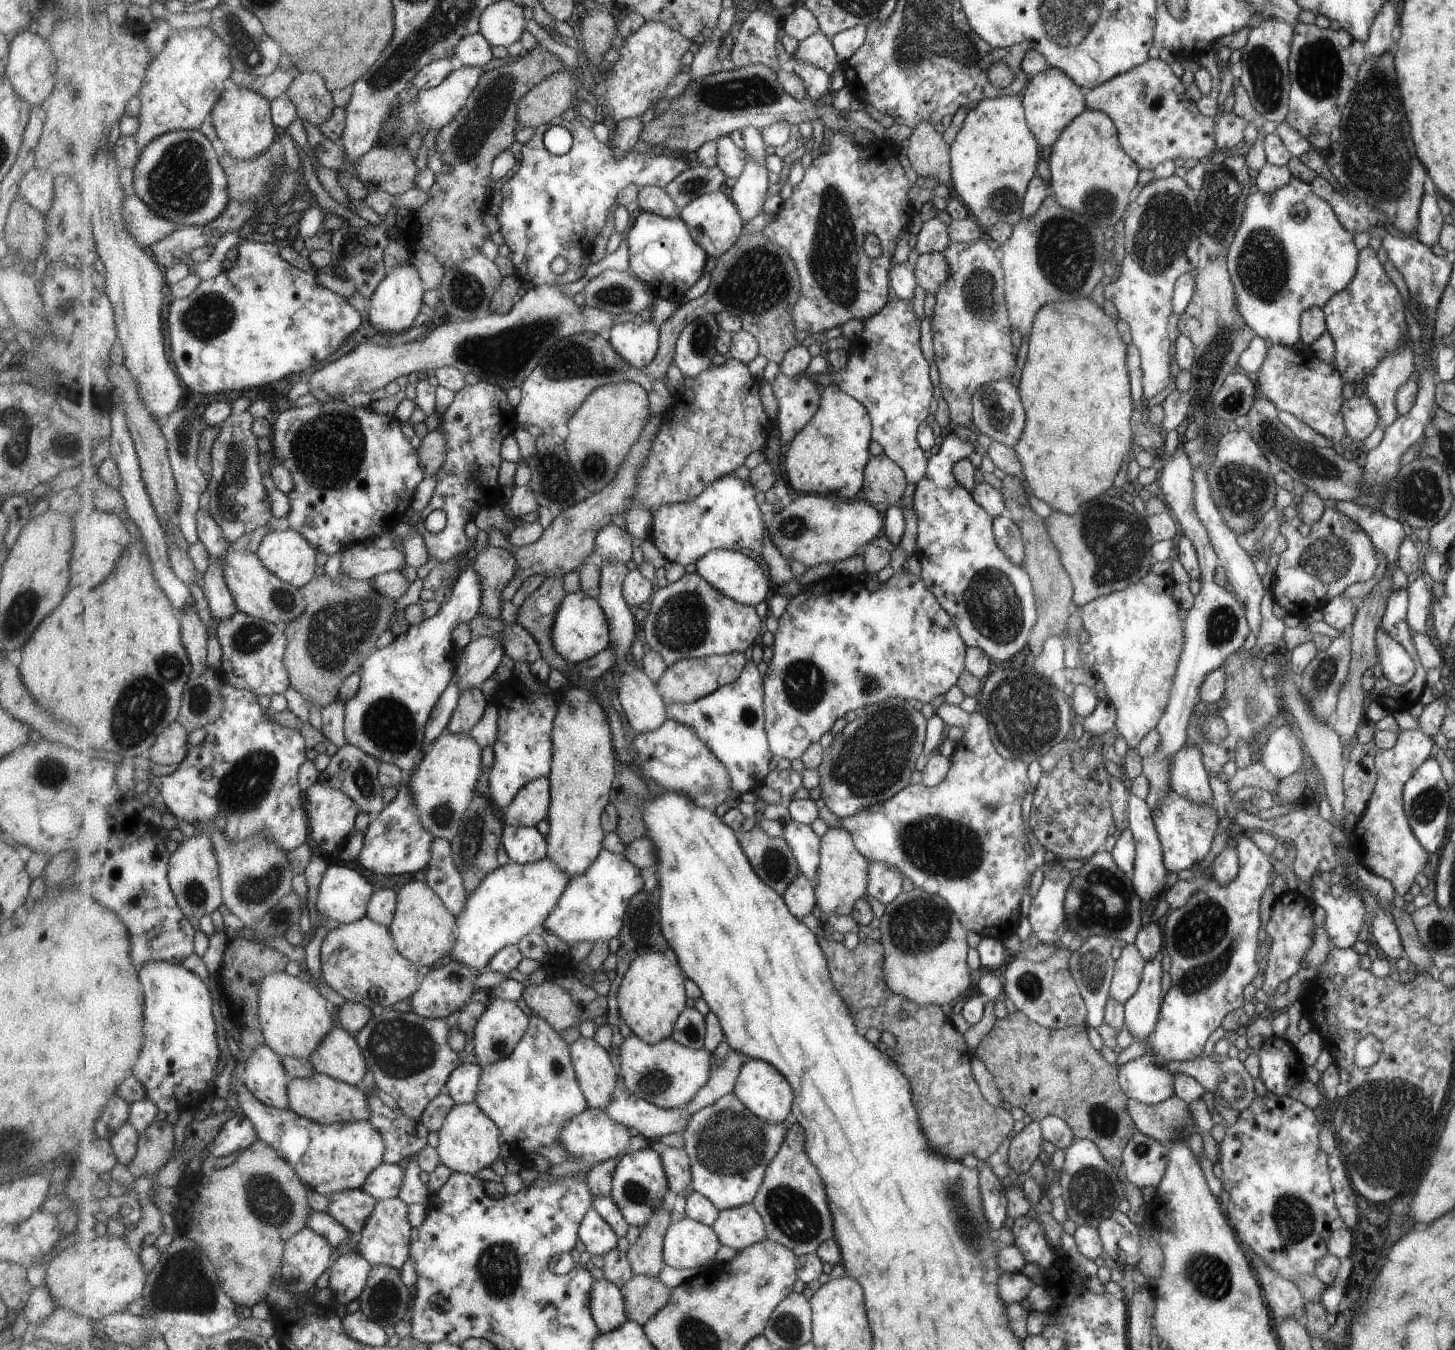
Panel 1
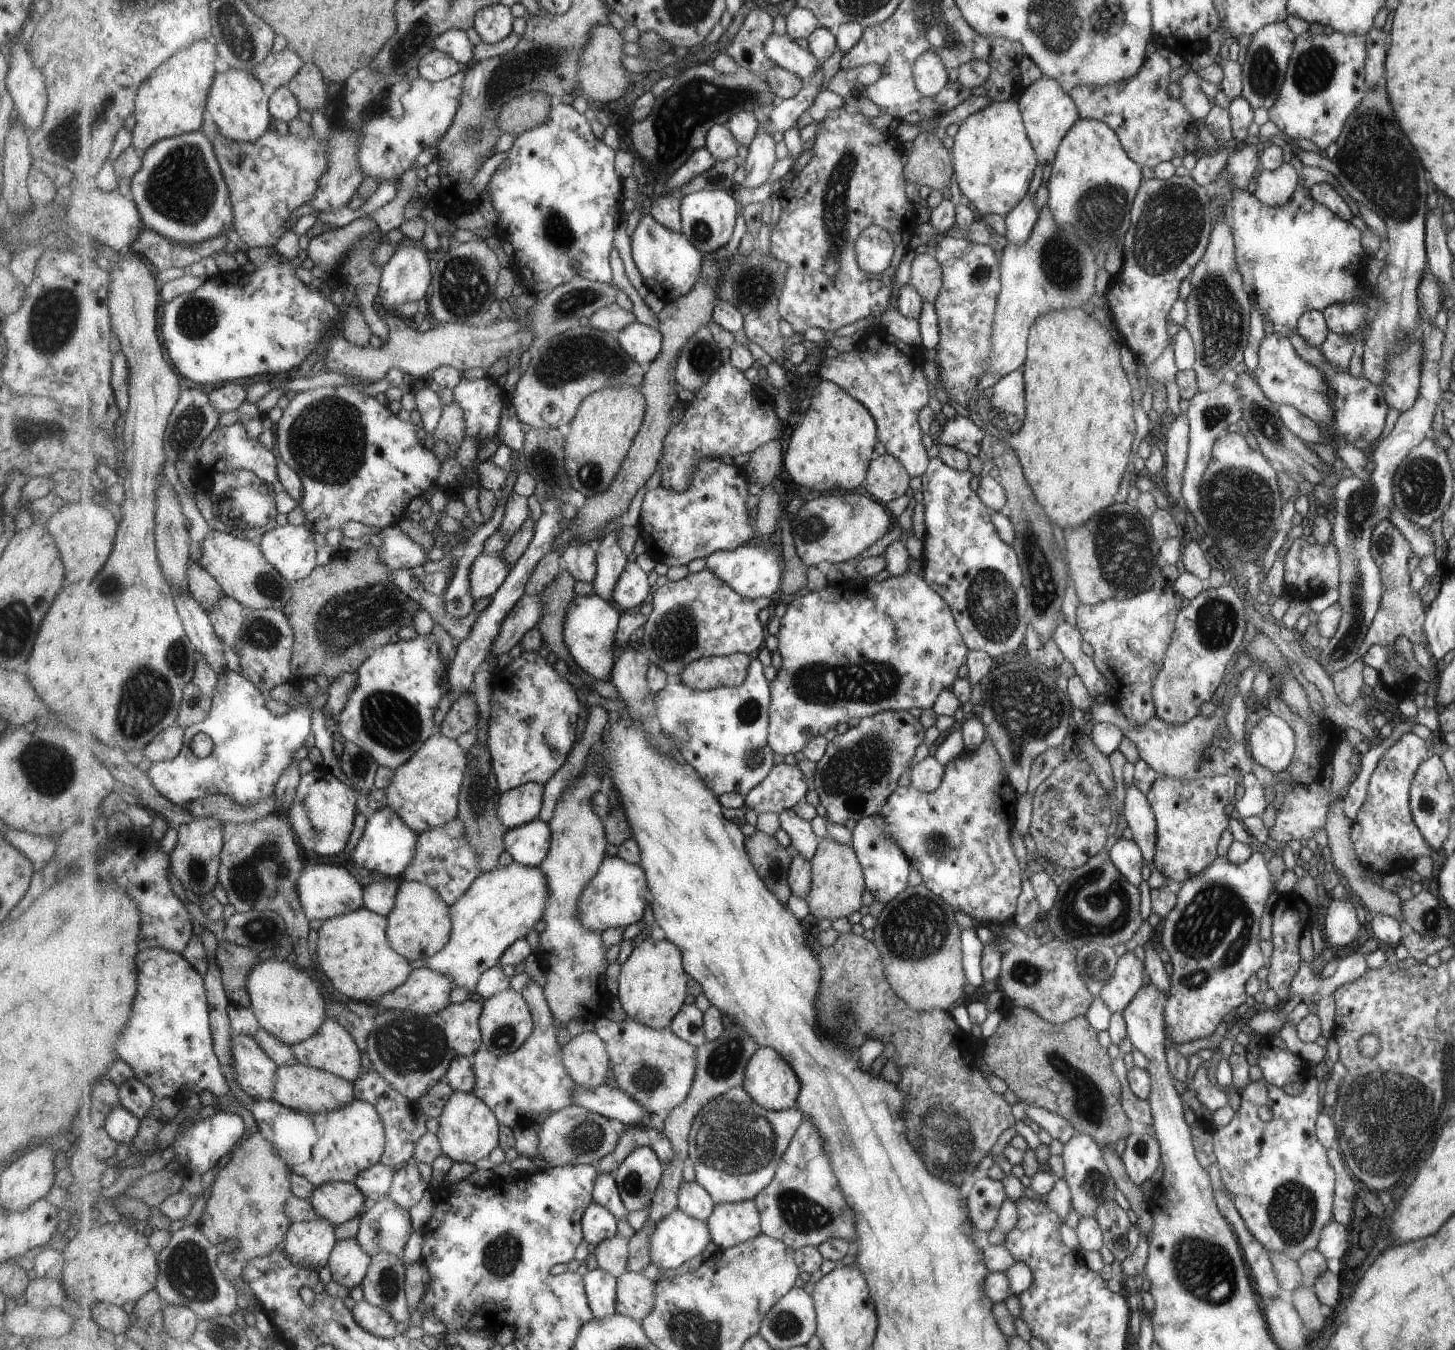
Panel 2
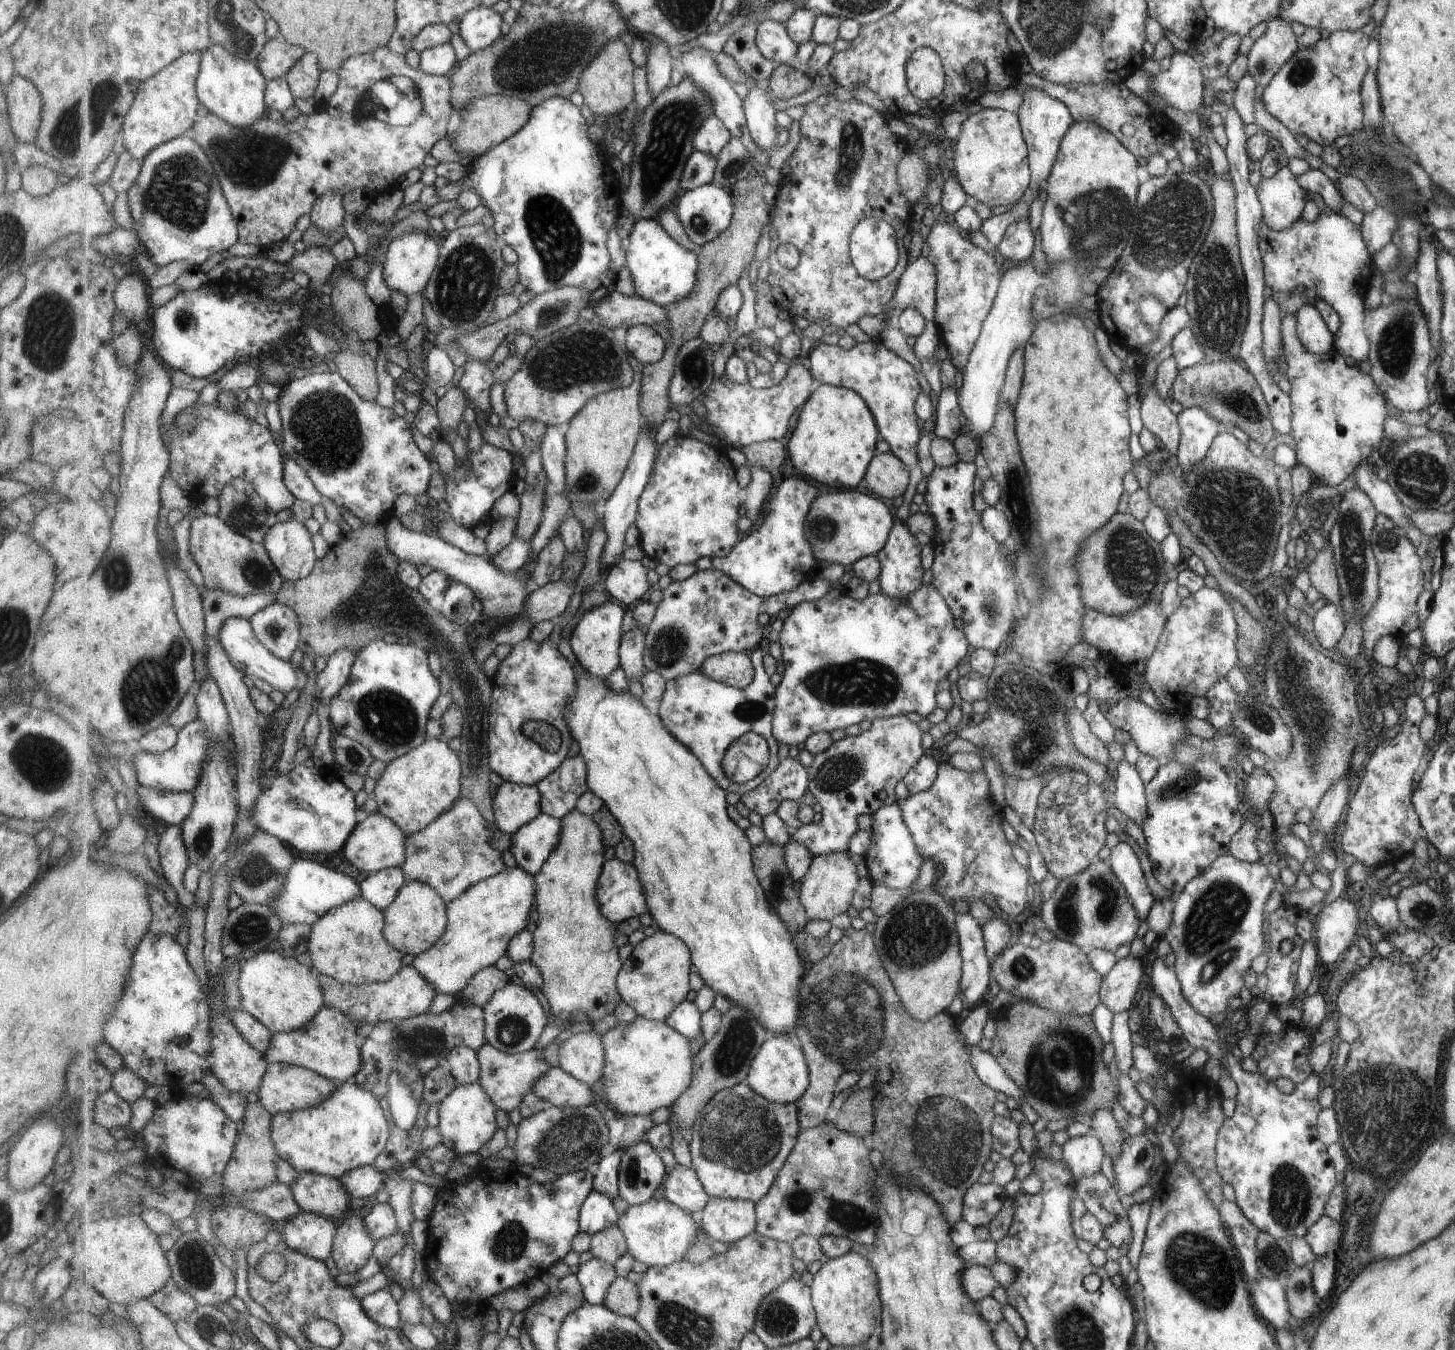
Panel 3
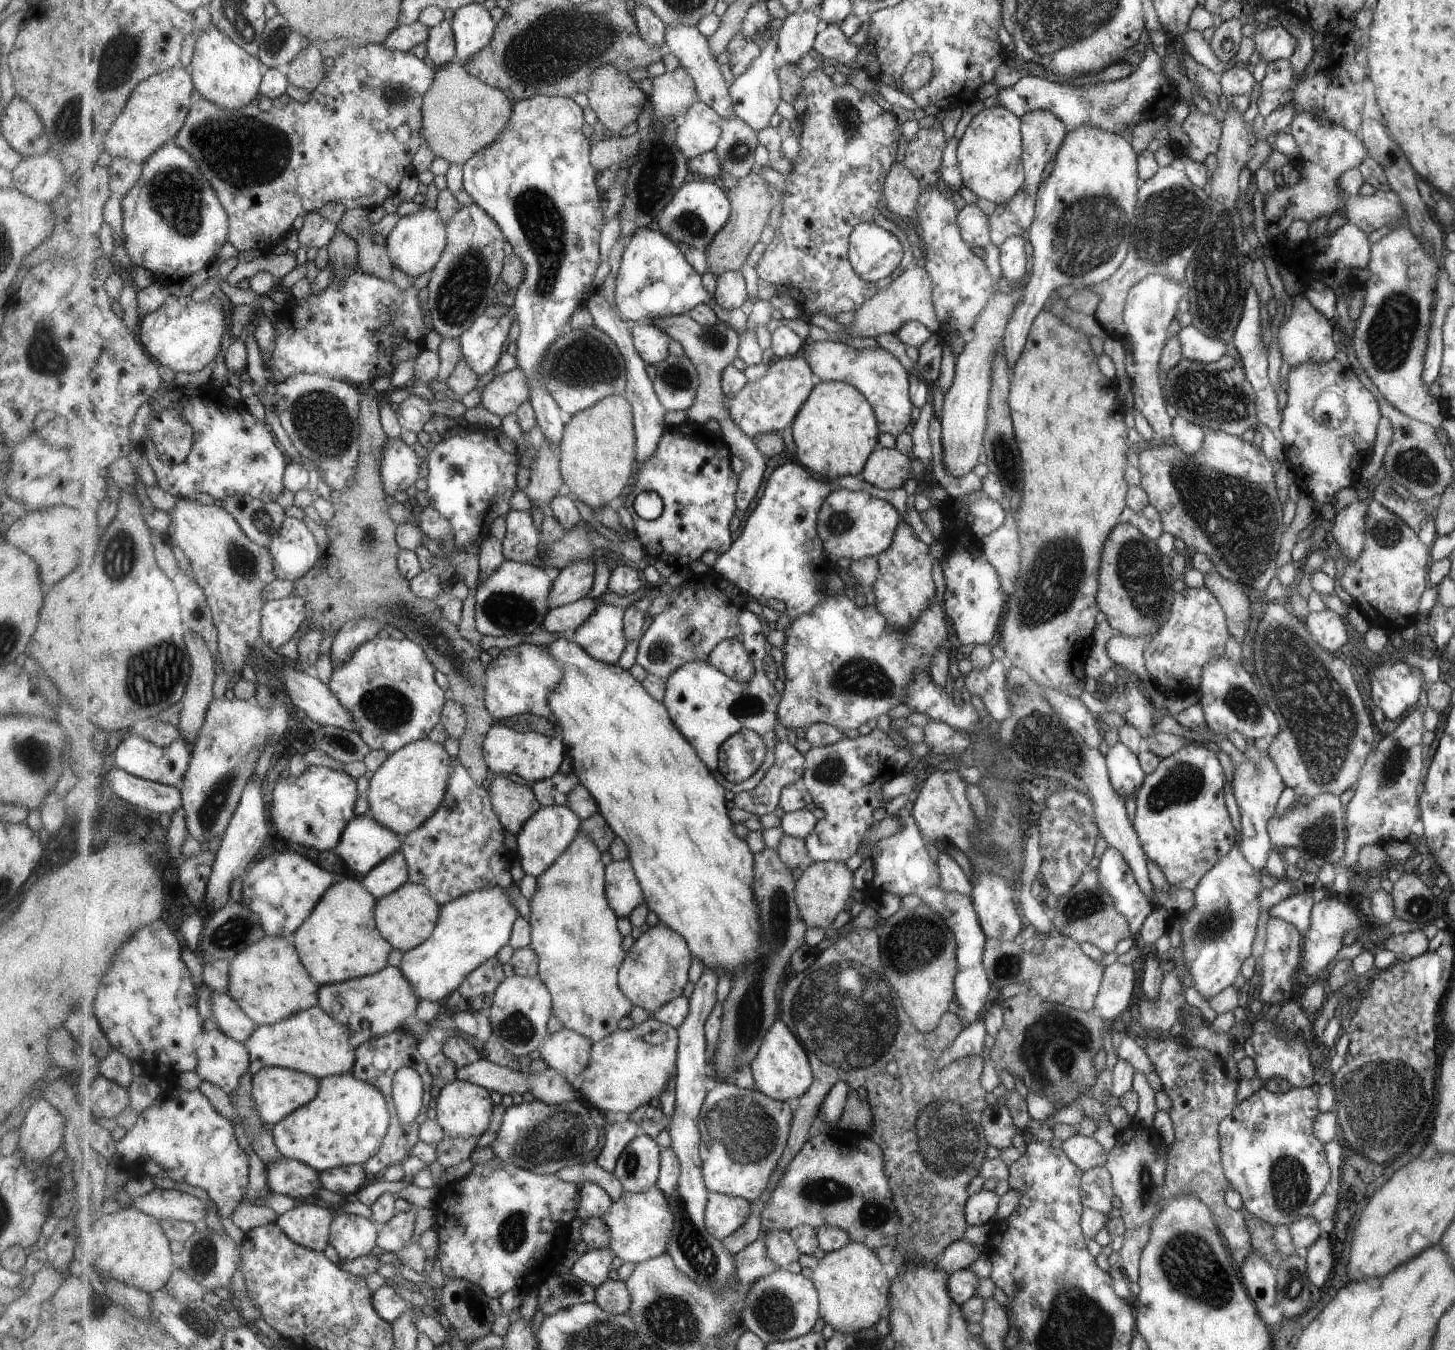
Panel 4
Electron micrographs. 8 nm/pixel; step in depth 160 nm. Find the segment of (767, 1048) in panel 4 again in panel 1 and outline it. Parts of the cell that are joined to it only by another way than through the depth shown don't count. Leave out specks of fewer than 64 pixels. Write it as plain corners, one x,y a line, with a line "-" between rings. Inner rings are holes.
751,1059
741,1069
741,1074
736,1082
734,1093
739,1100
753,1111
754,1115
760,1116
770,1123
784,1123
792,1120
792,1106
795,1098
795,1091
789,1079
772,1064
761,1059

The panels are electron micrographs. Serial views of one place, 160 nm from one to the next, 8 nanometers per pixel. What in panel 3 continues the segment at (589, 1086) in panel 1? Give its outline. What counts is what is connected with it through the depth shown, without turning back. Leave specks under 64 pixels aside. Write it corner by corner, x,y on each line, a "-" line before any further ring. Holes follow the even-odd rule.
594,1032
572,1034
562,1042
559,1066
575,1078
592,1084
604,1075
606,1052
602,1036

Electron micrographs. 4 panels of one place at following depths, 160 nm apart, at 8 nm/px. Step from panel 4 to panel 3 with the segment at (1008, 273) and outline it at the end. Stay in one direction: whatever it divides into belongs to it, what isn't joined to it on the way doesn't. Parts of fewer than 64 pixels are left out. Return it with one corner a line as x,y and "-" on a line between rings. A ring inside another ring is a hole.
1017,219
1009,224
1004,238
996,246
1007,265
1027,260
1033,250
1033,235
1027,219

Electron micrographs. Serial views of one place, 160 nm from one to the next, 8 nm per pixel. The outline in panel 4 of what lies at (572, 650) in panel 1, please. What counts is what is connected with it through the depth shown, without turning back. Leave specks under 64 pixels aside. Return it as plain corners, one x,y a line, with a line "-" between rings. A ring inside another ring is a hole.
599,605
570,637
595,660
617,665
628,643
624,633
625,613
626,609
619,606

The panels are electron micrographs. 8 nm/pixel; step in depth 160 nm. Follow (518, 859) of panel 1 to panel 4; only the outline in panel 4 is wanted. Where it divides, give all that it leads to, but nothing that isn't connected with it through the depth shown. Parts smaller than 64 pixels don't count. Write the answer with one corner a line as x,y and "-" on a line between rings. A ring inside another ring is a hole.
550,806
541,807
521,829
521,832
513,837
513,844
517,845
516,857
527,875
533,875
535,878
541,876
552,864
569,848
569,845
575,840
577,833
581,830
582,818
573,812
568,806

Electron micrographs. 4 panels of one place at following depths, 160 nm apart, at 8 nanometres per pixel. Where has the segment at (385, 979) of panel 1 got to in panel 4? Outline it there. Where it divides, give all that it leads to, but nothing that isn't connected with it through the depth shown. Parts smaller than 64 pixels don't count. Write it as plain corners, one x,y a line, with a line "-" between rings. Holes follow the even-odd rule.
340,878
324,894
312,915
292,936
292,941
300,953
300,959
308,968
312,977
320,984
340,983
357,977
364,977
382,971
389,966
389,954
393,952
392,944
381,936
376,923
376,904
378,900
365,888
362,882
353,878

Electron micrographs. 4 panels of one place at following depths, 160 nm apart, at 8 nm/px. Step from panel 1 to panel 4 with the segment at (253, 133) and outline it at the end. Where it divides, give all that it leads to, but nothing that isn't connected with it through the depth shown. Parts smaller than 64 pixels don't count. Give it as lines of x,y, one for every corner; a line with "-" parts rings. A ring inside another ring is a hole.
213,24
198,36
192,61
187,67
192,72
196,90
205,99
223,108
235,111
256,102
260,96
260,86
265,73
262,62
235,44
228,34

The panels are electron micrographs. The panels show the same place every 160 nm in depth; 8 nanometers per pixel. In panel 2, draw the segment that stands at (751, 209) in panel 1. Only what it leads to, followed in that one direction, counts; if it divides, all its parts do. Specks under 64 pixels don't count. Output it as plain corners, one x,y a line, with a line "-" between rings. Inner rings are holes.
760,128
760,133
748,147
748,155
745,160
744,181
736,188
756,189
765,184
769,177
775,173
777,154
775,154
775,143
779,136
765,134

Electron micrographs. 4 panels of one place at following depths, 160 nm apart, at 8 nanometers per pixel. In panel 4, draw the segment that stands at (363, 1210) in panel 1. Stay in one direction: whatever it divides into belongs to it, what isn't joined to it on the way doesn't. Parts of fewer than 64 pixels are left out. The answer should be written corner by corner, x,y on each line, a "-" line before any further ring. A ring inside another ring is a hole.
280,1154
280,1158
265,1166
269,1190
298,1199
313,1196
323,1187
320,1172
308,1164

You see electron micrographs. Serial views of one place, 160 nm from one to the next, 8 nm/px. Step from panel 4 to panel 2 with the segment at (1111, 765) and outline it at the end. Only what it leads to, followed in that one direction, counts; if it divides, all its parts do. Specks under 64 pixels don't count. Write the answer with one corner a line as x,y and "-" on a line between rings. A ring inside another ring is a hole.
1132,784
1125,786
1125,797
1123,814
1126,820
1126,826
1131,830
1131,840
1140,848
1141,856
1144,864
1150,866
1154,857
1154,844
1156,843
1156,820
1151,810
1147,797
1143,795

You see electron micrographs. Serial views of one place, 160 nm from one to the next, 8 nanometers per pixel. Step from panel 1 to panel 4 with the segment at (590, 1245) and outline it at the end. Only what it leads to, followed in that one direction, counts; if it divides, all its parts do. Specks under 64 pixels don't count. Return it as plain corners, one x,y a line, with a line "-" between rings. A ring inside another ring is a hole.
587,1181
581,1184
578,1216
586,1221
590,1218
604,1218
611,1210
613,1200
599,1184

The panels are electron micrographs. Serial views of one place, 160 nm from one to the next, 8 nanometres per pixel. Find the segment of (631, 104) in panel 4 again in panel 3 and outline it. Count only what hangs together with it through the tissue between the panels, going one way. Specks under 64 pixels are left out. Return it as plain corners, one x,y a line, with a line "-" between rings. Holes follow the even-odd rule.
620,37
611,39
581,75
578,91
584,98
584,104
589,105
598,117
613,116
625,110
635,100
635,84
633,84
635,67
627,44

